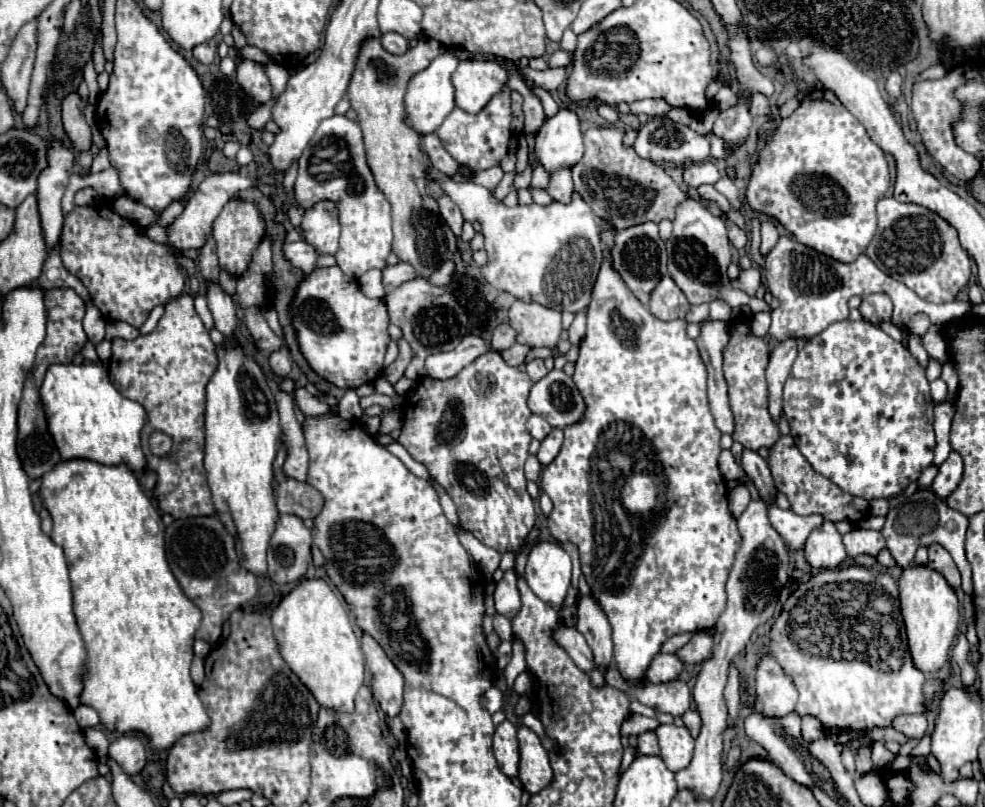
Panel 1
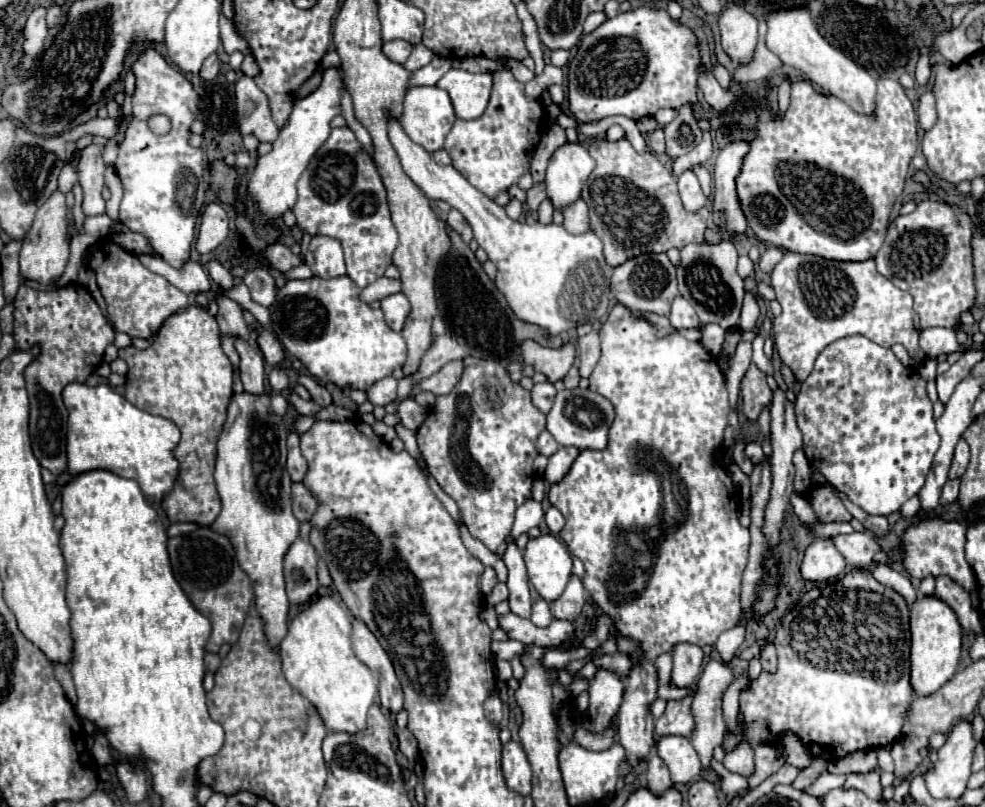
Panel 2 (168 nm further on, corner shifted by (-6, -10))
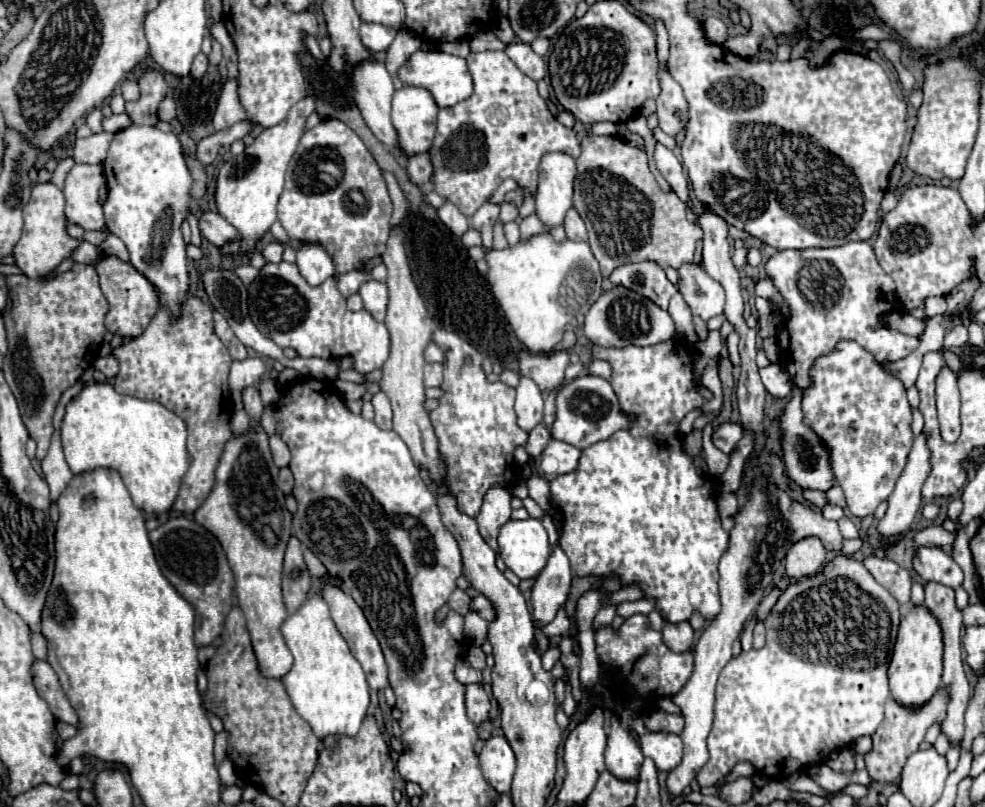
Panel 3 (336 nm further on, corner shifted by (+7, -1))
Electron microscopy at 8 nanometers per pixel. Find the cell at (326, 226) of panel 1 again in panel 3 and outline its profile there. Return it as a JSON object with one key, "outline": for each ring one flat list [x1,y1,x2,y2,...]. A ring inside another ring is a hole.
{"outline":[[302,242,296,250,296,258,296,266,310,286,318,286,326,278,334,276,334,264,318,242]]}

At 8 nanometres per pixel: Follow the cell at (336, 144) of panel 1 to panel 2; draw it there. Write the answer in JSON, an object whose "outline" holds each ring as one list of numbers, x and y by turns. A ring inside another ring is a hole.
{"outline":[[349,127,333,129,329,139,309,161,297,183,299,199,293,207,297,225,303,233,325,235,341,241,347,275,359,285,367,287,375,279,383,277,391,265,391,255,397,249,397,231,391,223,387,207,387,191,375,161,357,141]]}

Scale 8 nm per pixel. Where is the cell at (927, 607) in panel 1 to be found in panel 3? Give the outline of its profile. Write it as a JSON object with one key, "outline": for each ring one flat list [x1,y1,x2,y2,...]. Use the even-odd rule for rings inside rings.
{"outline":[[912,606,912,610,900,622,892,662,888,666,890,692,896,702,904,706,920,706,932,698,942,684,942,648,942,630,934,614,926,606]]}

